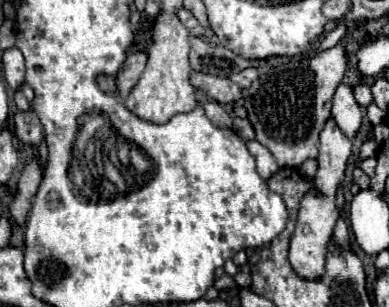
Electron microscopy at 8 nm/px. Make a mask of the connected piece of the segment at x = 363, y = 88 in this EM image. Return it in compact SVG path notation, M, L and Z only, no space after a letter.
M356 85L354 87L354 99L358 101L360 107L368 107L372 103L372 93L370 93L370 87L368 85Z

